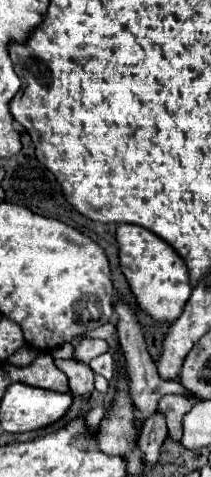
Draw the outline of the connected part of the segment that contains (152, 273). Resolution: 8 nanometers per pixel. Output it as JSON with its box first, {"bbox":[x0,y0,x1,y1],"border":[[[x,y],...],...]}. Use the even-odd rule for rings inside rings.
{"bbox":[117,224,191,324],"border":[[[119,224],[117,226],[117,246],[119,246],[119,264],[121,272],[125,274],[131,292],[137,300],[137,306],[155,322],[155,324],[171,324],[177,320],[183,312],[183,306],[187,304],[191,296],[189,288],[189,276],[185,276],[185,264],[183,260],[165,244],[159,236],[153,232],[131,226],[131,224]]]}

